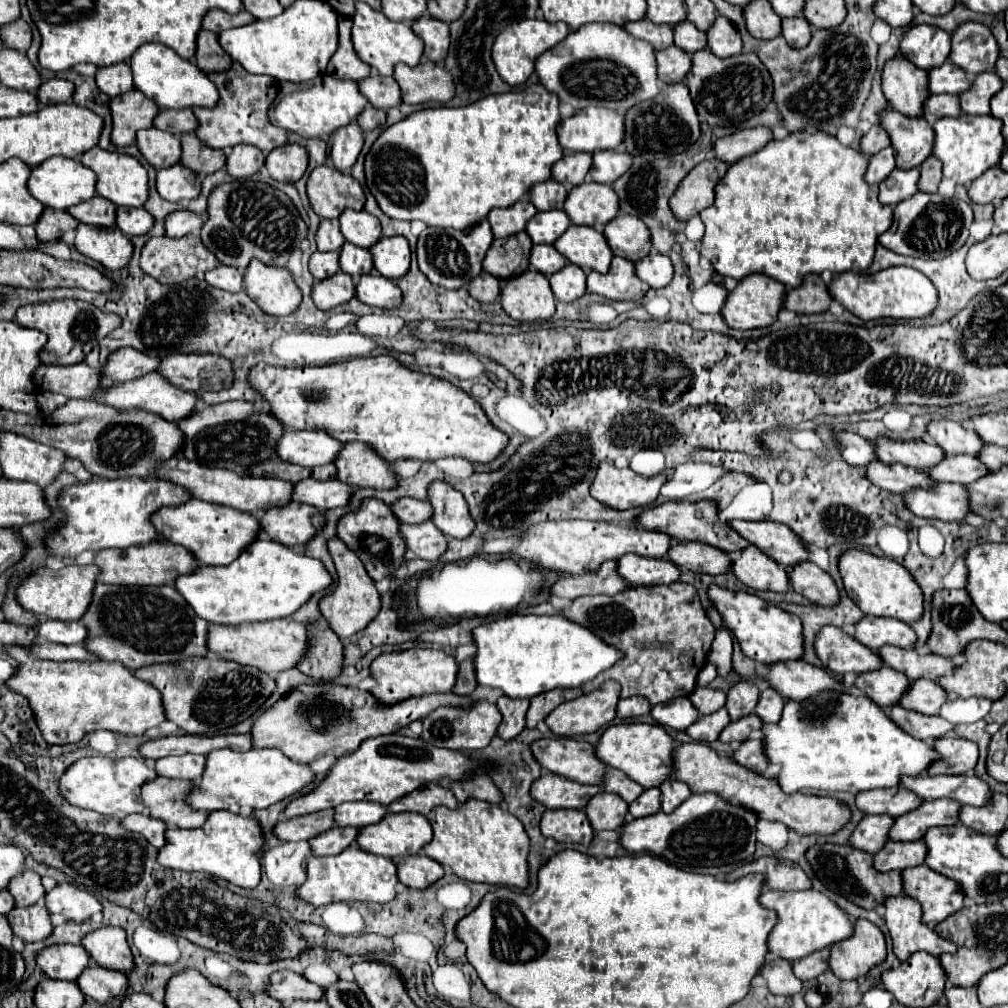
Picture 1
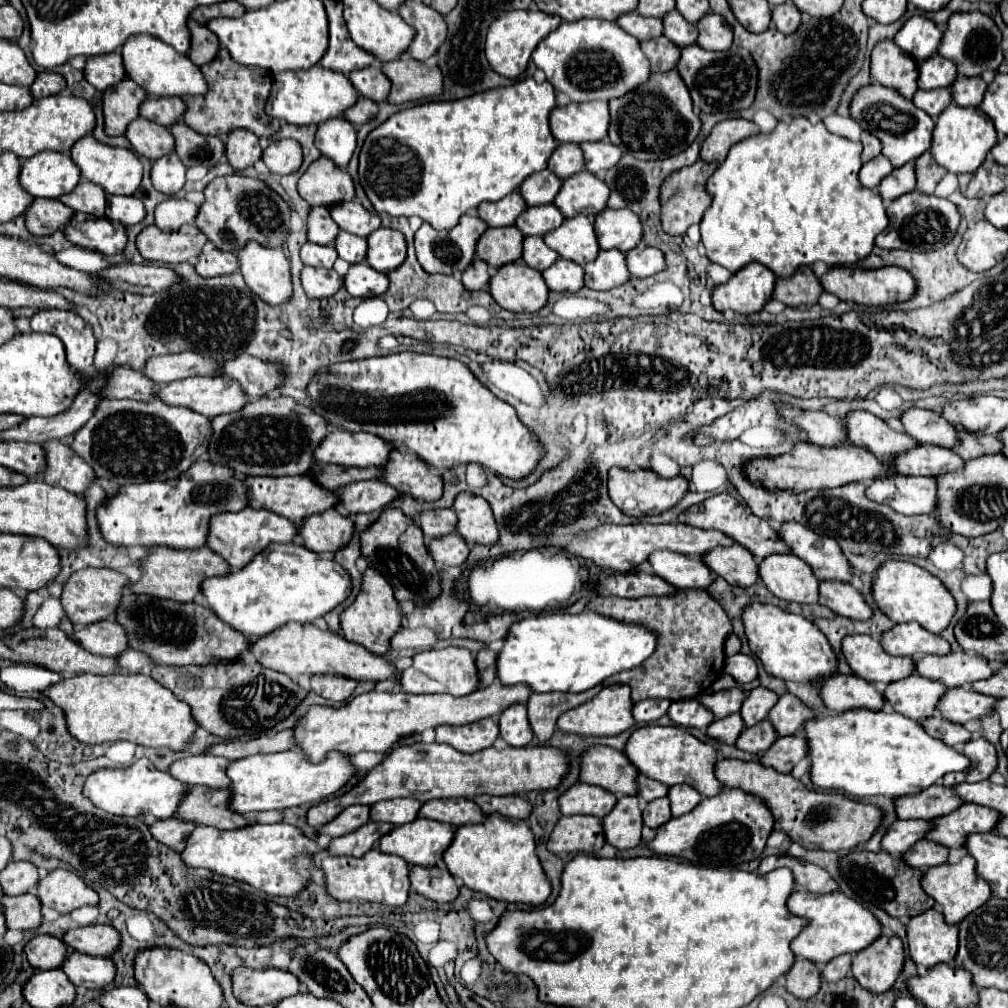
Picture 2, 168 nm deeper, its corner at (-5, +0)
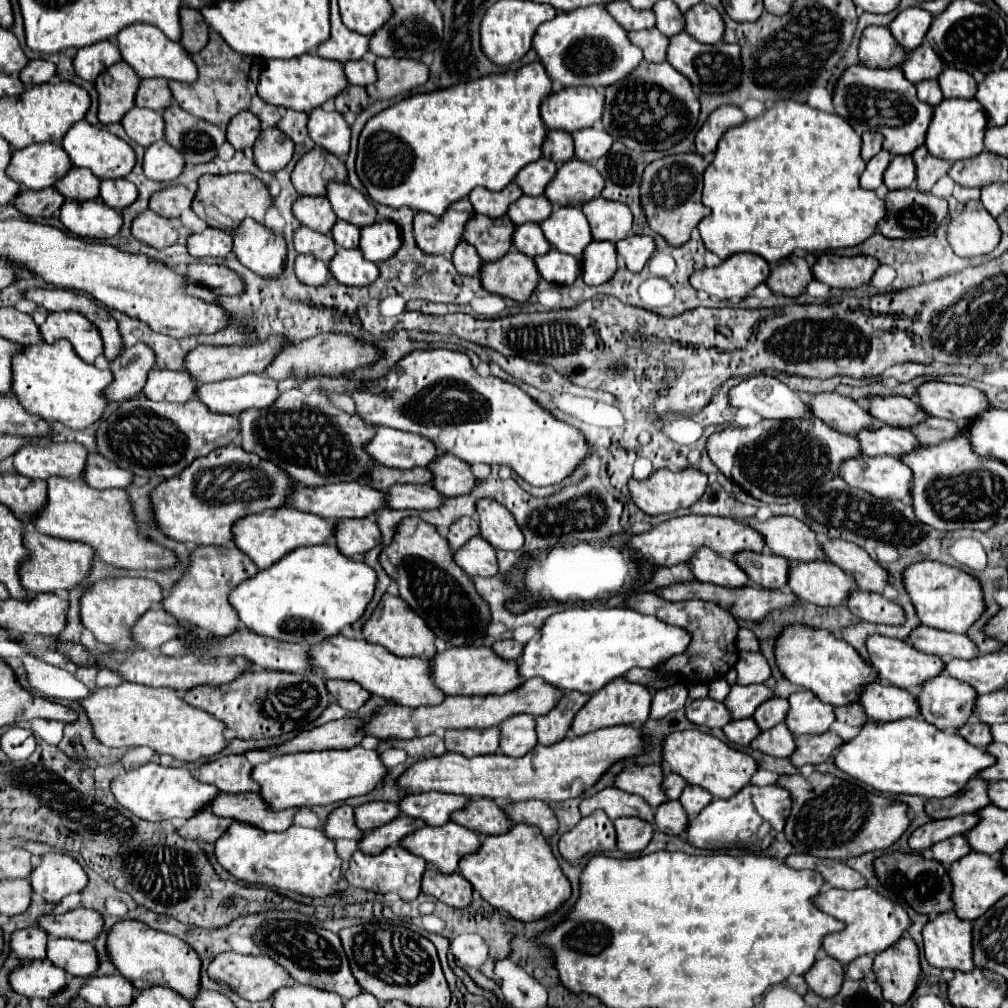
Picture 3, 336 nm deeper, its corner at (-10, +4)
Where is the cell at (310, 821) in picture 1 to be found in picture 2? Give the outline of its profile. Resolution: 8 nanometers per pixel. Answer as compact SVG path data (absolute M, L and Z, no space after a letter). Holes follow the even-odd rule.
M351 805L343 809L333 821L325 823L319 827L319 835L329 835L329 837L341 837L357 827L365 825L369 821L369 807L367 805Z

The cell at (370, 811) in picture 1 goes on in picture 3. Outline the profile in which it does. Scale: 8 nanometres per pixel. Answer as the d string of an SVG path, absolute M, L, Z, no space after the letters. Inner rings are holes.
M416 793L408 795L400 801L400 811L424 819L428 825L444 825L450 821L450 815L464 809L468 805L468 797L464 795L448 795L448 793Z

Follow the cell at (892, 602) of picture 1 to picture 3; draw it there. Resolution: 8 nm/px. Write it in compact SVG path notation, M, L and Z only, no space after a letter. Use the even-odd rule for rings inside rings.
M940 561L914 563L906 567L904 583L912 597L912 603L918 611L922 625L944 629L944 631L954 631L954 633L966 633L986 611L986 601L984 601L980 581L974 575L960 571L952 565L946 565Z

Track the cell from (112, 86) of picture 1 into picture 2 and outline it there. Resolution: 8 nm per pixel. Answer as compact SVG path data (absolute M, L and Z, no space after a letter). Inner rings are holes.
M115 51L115 55L103 55L103 59L87 59L87 67L83 73L87 81L99 91L105 91L117 85L127 75L123 57L119 51Z

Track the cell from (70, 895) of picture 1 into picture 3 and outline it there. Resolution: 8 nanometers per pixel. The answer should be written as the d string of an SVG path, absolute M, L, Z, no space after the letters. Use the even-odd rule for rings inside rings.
M50 851L40 857L40 865L30 873L32 889L48 903L58 903L64 895L80 893L88 877L80 863L60 851Z

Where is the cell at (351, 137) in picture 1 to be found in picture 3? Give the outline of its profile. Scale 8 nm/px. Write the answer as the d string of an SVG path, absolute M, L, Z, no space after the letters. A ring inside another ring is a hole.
M322 107L310 111L308 135L318 147L334 153L336 157L344 157L350 149L350 127L338 111L326 111Z

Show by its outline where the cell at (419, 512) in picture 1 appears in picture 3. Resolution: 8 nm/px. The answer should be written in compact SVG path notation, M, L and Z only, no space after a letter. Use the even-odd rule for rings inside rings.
M464 517L464 519L456 521L456 523L452 523L446 539L448 539L450 547L456 551L456 549L464 547L464 545L466 545L472 537L476 537L476 535L480 535L480 525L478 525L478 521L476 521L474 517Z

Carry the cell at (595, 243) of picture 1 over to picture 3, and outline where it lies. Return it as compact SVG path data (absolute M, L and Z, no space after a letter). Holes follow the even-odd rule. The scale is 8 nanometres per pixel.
M554 207L552 215L540 223L546 241L568 255L580 259L584 247L592 241L588 221L580 207Z

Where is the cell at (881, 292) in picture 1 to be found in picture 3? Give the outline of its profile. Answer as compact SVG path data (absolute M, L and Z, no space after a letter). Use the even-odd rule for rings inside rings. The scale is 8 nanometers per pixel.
M824 253L812 267L814 279L826 283L828 287L838 289L854 289L868 283L880 263L868 255L856 257L838 257L832 253Z

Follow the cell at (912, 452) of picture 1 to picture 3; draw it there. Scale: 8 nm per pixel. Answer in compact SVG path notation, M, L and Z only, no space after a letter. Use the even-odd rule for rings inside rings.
M836 391L808 395L808 409L816 419L846 435L856 435L860 427L874 427L874 421L868 417L864 407L850 397L838 395Z

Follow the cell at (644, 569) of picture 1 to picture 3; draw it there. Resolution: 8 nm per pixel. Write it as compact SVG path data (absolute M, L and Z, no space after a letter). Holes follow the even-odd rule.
M698 551L696 559L690 559L688 565L692 567L698 581L714 583L722 587L744 587L748 585L748 575L744 569L738 567L734 559L726 559L714 551Z

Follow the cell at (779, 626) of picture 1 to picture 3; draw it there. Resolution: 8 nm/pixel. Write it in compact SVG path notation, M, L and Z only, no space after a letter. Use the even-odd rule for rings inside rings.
M806 625L784 629L776 645L776 661L788 681L810 689L818 699L834 707L858 703L862 689L878 681L878 671L868 665L852 645L844 643L844 639L838 639L830 631L816 631Z

